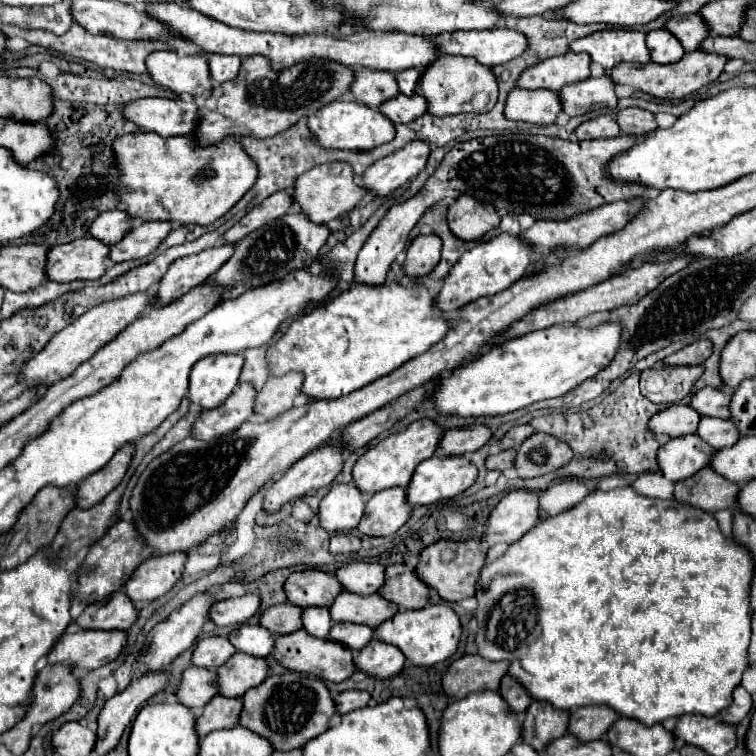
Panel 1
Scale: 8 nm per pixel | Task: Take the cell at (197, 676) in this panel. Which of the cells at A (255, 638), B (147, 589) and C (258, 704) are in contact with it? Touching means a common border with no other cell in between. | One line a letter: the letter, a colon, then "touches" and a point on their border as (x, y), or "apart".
A: apart
B: apart
C: apart

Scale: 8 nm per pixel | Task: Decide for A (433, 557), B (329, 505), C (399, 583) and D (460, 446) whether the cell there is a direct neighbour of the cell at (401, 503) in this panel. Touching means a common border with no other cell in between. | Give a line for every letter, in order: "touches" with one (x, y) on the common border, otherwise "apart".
A: apart
B: touches (363, 511)
C: apart
D: apart

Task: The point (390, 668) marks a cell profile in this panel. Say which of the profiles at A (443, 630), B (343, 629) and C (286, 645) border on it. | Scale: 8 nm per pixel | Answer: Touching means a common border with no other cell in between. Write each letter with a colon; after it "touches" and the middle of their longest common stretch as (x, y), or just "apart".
A: touches (394, 645)
B: touches (364, 646)
C: touches (354, 662)

